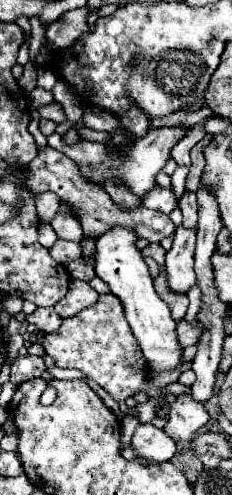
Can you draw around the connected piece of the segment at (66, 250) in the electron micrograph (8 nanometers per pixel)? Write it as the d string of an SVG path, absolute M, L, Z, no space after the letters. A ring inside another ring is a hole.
M55 241L55 245L49 249L49 253L57 263L67 265L73 259L81 257L81 245L79 243L71 243L71 241Z

